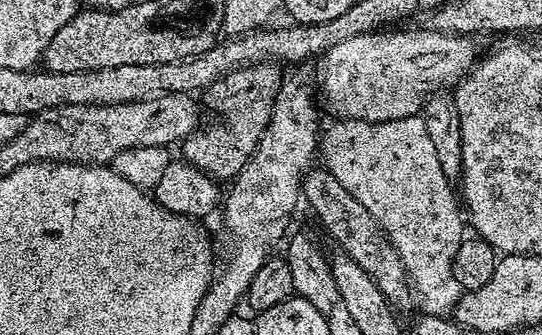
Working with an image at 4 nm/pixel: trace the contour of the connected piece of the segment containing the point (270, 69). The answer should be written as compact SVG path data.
M257 62L255 66L244 66L240 70L232 70L221 80L212 83L205 91L206 102L222 117L222 126L210 126L206 131L190 134L181 143L181 157L190 162L196 168L200 168L205 174L215 180L233 180L238 173L248 164L253 156L254 149L258 146L260 136L264 136L266 125L270 119L270 109L278 89L284 81L283 67L274 62Z

